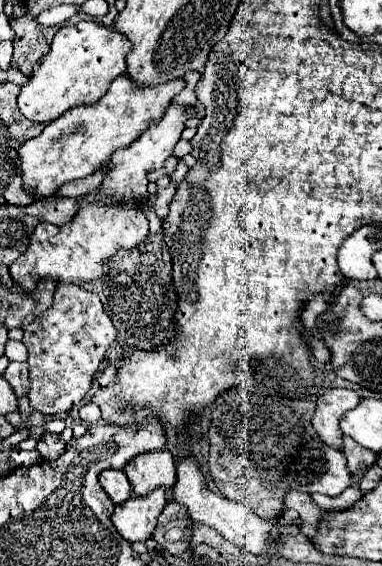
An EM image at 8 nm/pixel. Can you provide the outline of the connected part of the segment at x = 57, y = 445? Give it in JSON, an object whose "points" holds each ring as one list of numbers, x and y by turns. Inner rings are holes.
{"points":[[47,433,47,435,39,441,37,451,41,453,41,457,43,457,43,459,51,461,51,459,57,459,57,457,61,457,61,455,65,453,65,443,61,441,61,437,59,437,59,435]]}

